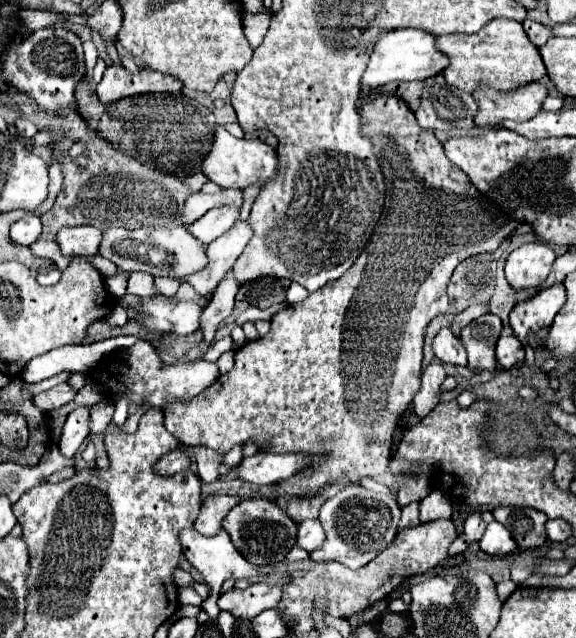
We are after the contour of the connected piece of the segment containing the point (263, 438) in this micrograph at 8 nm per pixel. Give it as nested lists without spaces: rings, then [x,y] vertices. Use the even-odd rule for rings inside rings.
[[[373,88],[369,92],[361,92],[361,134],[367,136],[373,144],[373,152],[381,164],[383,176],[385,176],[385,206],[381,212],[381,218],[377,222],[377,228],[369,240],[369,244],[365,246],[365,252],[361,252],[361,256],[355,260],[353,268],[349,268],[349,272],[345,272],[345,276],[341,276],[335,282],[327,282],[323,288],[319,288],[317,292],[309,294],[309,298],[305,302],[299,304],[291,304],[289,308],[277,312],[271,320],[271,330],[261,336],[255,342],[247,342],[245,346],[241,346],[235,352],[235,366],[231,372],[219,376],[219,380],[215,384],[211,384],[211,388],[207,388],[205,392],[201,392],[199,396],[185,400],[185,402],[173,402],[169,404],[163,414],[165,414],[165,428],[177,436],[177,440],[185,446],[209,446],[215,452],[229,452],[233,446],[237,444],[255,444],[259,450],[263,452],[275,452],[275,454],[285,454],[285,452],[309,452],[309,448],[313,448],[313,444],[325,444],[325,452],[321,452],[321,456],[317,456],[317,460],[313,460],[313,464],[309,464],[309,468],[305,472],[299,472],[297,476],[277,482],[275,488],[275,496],[279,498],[295,498],[295,496],[319,496],[323,494],[323,488],[329,484],[337,484],[337,482],[357,482],[361,478],[367,476],[379,476],[387,470],[387,464],[391,460],[391,442],[393,442],[393,432],[397,428],[397,420],[399,416],[407,410],[407,406],[411,404],[413,396],[419,392],[421,386],[421,362],[423,362],[423,336],[425,336],[425,328],[427,324],[437,316],[449,310],[449,298],[447,298],[447,284],[449,278],[453,274],[453,270],[457,268],[459,262],[463,262],[469,256],[475,254],[483,254],[483,252],[493,252],[501,246],[501,242],[505,238],[511,236],[511,232],[521,224],[517,220],[509,220],[501,210],[493,208],[485,196],[481,196],[473,184],[469,184],[469,178],[463,176],[463,172],[451,164],[443,152],[441,142],[425,132],[413,112],[409,110],[409,106],[405,104],[405,100],[401,100],[399,96],[385,96],[379,88]],[[415,182],[423,182],[427,188],[413,188]],[[449,196],[473,196],[475,202],[447,202]]]

